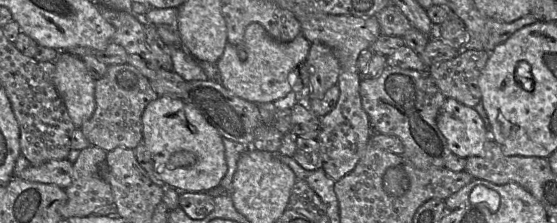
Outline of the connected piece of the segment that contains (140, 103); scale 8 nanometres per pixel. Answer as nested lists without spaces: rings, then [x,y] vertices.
[[[108,65],[106,74],[95,82],[95,111],[79,129],[91,145],[107,152],[117,147],[134,150],[143,138],[143,112],[147,105],[158,97],[150,80],[133,65]]]

